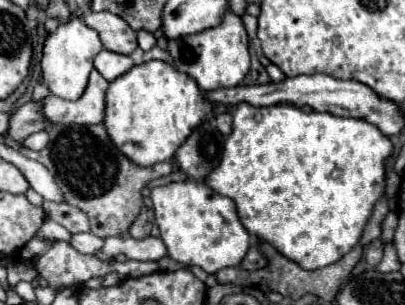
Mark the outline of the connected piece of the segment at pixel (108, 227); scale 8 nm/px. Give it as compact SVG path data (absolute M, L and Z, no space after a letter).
M55 124L49 130L49 144L45 150L35 152L29 148L19 148L19 152L49 168L59 188L63 190L65 202L89 216L91 234L99 238L125 236L143 206L141 188L149 180L167 176L171 172L171 162L159 162L149 168L131 162L127 156L123 156L123 152L119 152L119 148L115 148L115 144L111 144L111 138L107 136L107 128L103 128L103 124Z

